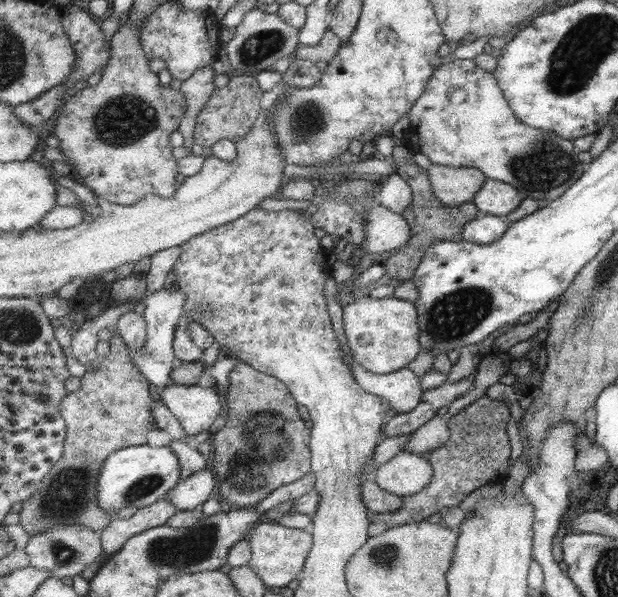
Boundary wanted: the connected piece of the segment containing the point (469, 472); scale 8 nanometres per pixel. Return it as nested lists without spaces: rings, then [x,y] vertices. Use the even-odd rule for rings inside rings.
[[[485,396],[475,400],[465,410],[454,414],[449,422],[449,439],[440,447],[431,451],[428,462],[432,462],[435,468],[435,476],[431,484],[419,493],[404,497],[402,507],[389,512],[379,514],[368,510],[370,522],[382,522],[386,529],[392,527],[417,523],[421,520],[440,512],[445,506],[456,508],[459,504],[480,486],[490,482],[500,481],[507,474],[510,464],[510,441],[506,433],[506,426],[510,420],[510,409],[508,405],[494,404]]]

